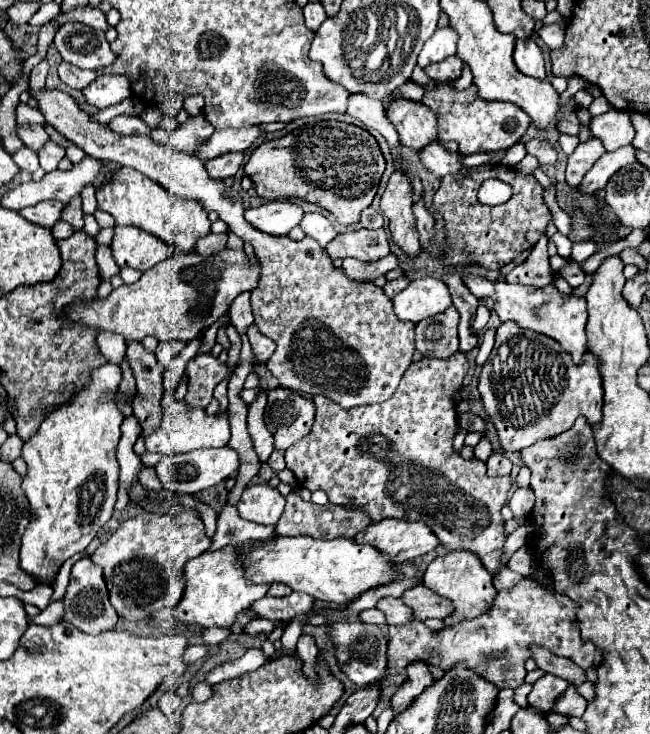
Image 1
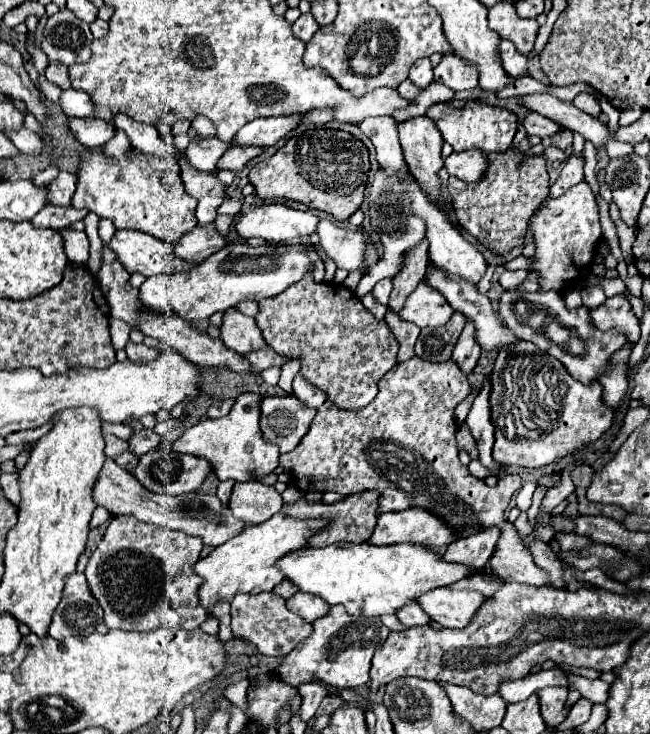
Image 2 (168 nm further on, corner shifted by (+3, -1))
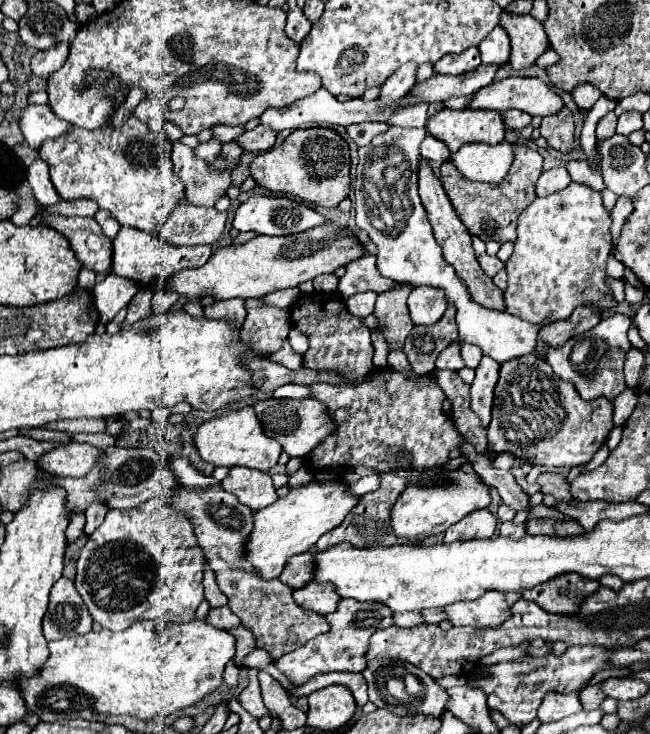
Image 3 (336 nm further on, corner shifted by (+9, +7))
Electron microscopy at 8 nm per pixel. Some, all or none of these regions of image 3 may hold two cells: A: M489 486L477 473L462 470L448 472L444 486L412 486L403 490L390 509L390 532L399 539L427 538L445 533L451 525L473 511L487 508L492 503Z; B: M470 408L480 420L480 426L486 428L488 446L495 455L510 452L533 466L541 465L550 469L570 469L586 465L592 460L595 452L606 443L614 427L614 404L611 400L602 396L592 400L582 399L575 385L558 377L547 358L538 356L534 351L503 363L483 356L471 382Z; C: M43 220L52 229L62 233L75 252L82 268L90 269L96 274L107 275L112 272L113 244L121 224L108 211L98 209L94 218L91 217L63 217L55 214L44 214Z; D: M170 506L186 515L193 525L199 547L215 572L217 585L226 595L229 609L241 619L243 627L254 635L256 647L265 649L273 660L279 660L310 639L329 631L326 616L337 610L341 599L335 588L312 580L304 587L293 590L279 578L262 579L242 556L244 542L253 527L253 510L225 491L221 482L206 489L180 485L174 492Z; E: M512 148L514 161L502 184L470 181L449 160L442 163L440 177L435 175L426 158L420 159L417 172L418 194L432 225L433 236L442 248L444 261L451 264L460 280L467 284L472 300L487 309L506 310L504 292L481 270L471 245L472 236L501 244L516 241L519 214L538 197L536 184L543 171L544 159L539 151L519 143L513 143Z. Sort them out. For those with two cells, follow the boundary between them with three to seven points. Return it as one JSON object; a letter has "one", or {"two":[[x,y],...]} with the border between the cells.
{"A":"one","B":{"two":[[500,363],[496,383],[493,387],[491,418],[486,427]]},"C":{"two":[[94,218],[100,229],[111,240]]},"D":{"two":[[294,590],[291,595],[298,604],[325,616]]},"E":{"two":[[440,177],[440,183],[444,193],[450,200],[452,208],[472,235]]}}

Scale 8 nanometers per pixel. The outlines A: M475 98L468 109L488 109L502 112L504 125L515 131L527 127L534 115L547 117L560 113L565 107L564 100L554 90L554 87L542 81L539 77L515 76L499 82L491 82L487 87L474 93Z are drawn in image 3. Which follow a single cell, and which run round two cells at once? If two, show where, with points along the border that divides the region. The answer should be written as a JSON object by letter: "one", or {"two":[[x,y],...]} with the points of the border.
{"A":{"two":[[502,112],[510,108],[518,108],[532,116]]}}

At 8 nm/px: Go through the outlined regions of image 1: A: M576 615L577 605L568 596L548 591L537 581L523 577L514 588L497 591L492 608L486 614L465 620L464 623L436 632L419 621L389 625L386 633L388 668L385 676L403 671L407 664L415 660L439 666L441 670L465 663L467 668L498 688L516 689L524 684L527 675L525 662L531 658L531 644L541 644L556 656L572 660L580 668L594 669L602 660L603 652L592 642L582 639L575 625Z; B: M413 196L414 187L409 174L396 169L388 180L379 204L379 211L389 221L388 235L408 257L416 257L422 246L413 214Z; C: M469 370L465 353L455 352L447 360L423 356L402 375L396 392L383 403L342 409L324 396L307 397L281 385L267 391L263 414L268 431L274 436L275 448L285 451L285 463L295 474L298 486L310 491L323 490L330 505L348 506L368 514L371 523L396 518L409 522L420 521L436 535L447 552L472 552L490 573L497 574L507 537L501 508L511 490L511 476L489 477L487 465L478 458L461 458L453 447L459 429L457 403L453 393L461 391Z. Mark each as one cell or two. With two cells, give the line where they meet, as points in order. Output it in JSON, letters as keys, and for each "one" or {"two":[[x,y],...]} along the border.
{"A":"one","B":"one","C":{"two":[[312,398],[315,413],[311,429],[285,451]]}}

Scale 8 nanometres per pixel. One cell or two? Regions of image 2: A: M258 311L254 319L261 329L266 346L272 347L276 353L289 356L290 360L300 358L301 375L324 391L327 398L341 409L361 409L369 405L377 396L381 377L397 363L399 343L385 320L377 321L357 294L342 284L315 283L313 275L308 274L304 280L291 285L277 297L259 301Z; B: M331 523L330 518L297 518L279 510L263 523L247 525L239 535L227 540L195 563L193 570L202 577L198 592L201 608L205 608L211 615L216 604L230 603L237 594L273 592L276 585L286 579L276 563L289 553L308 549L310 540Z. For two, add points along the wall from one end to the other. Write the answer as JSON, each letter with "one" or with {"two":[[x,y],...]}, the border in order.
{"A":"one","B":"one"}

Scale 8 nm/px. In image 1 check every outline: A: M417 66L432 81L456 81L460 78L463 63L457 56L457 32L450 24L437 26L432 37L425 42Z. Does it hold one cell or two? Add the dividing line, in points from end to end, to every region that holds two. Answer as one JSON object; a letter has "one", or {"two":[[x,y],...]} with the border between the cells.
{"A":{"two":[[456,55],[450,55],[440,61],[429,63],[423,69]]}}

